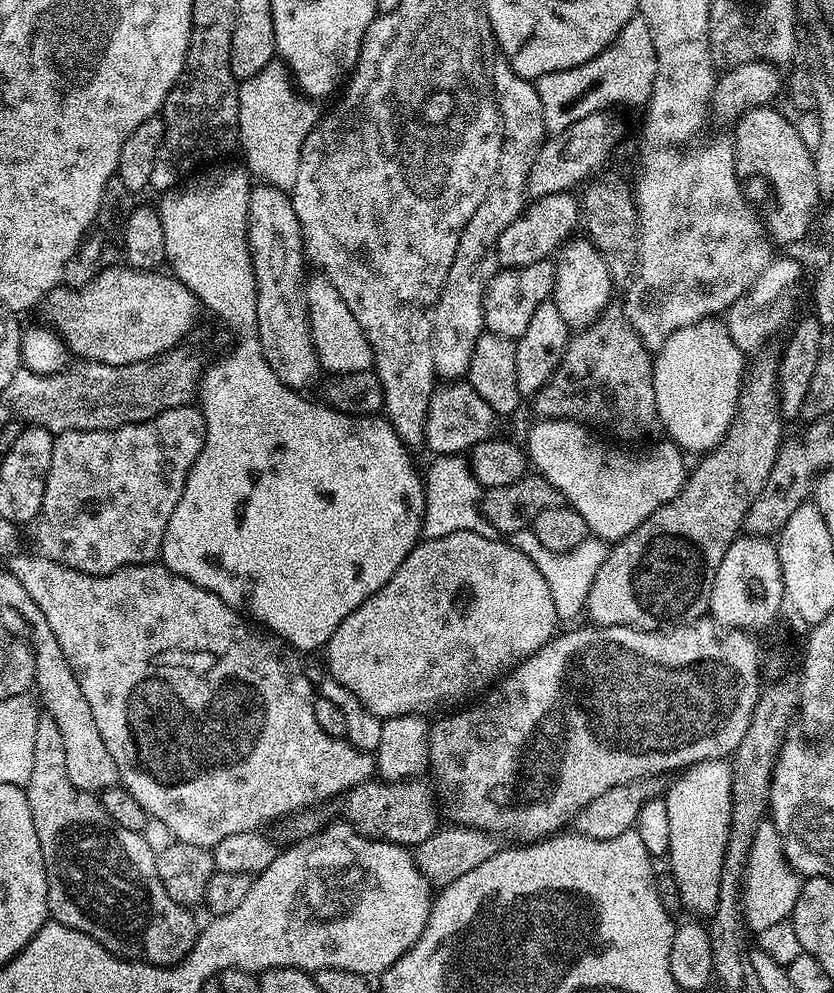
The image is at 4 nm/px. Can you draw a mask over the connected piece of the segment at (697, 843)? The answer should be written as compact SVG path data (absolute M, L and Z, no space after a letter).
M727 759L703 760L683 769L676 781L666 788L666 799L670 810L670 871L680 887L684 908L701 912L704 918L711 917L718 902L718 886L724 865L724 851L728 845L728 831L732 821L732 766Z

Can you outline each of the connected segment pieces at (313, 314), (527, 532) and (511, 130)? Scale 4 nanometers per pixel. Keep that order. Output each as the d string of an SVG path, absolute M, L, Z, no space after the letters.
M316 274L316 277L309 279L304 286L304 298L308 307L308 321L312 327L312 341L316 347L316 357L320 359L321 369L328 374L339 374L341 372L367 372L373 367L372 347L354 314L350 314L350 306L342 302L342 294L334 290L329 280L323 275Z
M526 527L521 532L511 533L510 542L518 550L522 550L522 554L526 554L526 558L530 558L534 566L538 566L542 578L546 578L546 586L550 586L550 595L554 598L554 610L561 621L568 620L579 612L581 615L585 611L584 603L590 594L594 576L598 574L602 562L606 562L609 545L605 541L598 536L589 535L588 539L582 542L582 546L574 546L574 550L569 552L555 552L546 550L546 546L538 542L531 527Z
M500 58L492 66L492 89L496 92L496 108L500 112L500 129L504 132L502 150L498 158L498 170L492 179L492 185L488 188L486 198L482 198L482 202L478 206L478 210L474 210L470 222L466 222L466 226L462 230L462 238L458 238L458 250L454 250L454 262L450 262L450 274L446 274L446 282L442 286L440 297L436 300L436 307L430 312L434 370L437 377L444 382L459 381L461 378L467 377L470 354L474 354L474 346L478 342L478 338L486 331L484 292L498 271L496 263L498 238L502 234L502 230L506 230L506 226L510 226L510 222L517 220L526 207L527 178L530 176L534 158L537 157L538 150L546 139L542 118L542 98L538 98L538 90L533 81L517 74L507 60Z

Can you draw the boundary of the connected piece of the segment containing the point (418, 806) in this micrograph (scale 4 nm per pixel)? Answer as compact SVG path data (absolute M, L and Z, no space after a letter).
M380 778L367 780L365 784L354 786L339 797L338 805L340 804L340 812L344 815L341 817L352 827L357 828L360 835L371 836L374 840L388 840L391 844L403 844L405 846L415 846L426 842L426 838L430 838L438 831L438 823L436 824L438 800L434 795L433 785L427 779L425 780L424 778L413 778L392 783L387 783Z

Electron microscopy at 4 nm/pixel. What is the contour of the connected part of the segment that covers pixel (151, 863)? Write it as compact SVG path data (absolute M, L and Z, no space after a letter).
M47 714L41 715L36 721L36 729L34 730L34 762L30 770L26 791L30 814L34 818L34 834L38 834L38 846L42 850L42 858L46 866L49 917L57 920L62 926L73 928L90 938L94 938L107 952L113 952L115 956L119 956L122 960L139 960L146 964L158 964L161 966L171 966L180 963L181 960L187 960L188 953L192 951L198 935L198 924L196 928L195 918L188 913L191 911L185 905L174 902L174 898L170 898L170 894L166 894L166 886L162 886L162 882L158 878L158 870L156 869L157 853L154 851L154 848L152 852L151 846L148 845L147 835L118 826L118 822L114 822L114 818L110 818L110 814L106 814L106 810L93 793L84 792L72 785L70 778L66 774L66 745L62 743L62 730L58 730L58 722L54 722L54 718Z

